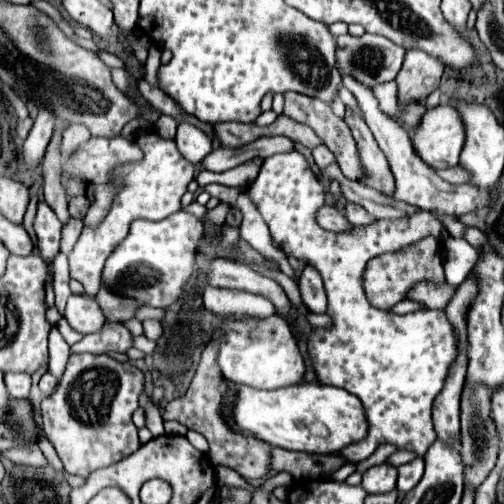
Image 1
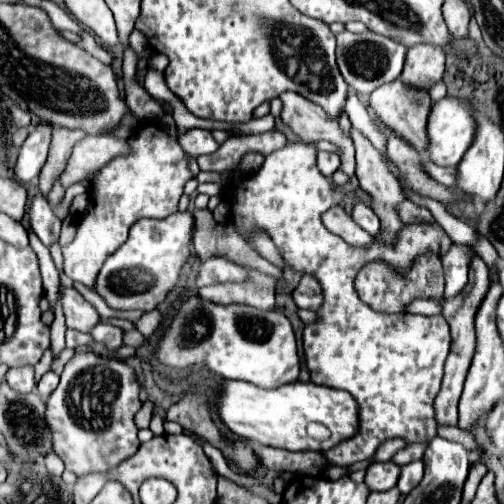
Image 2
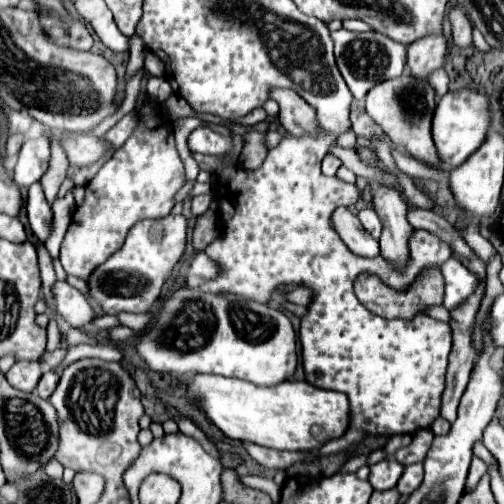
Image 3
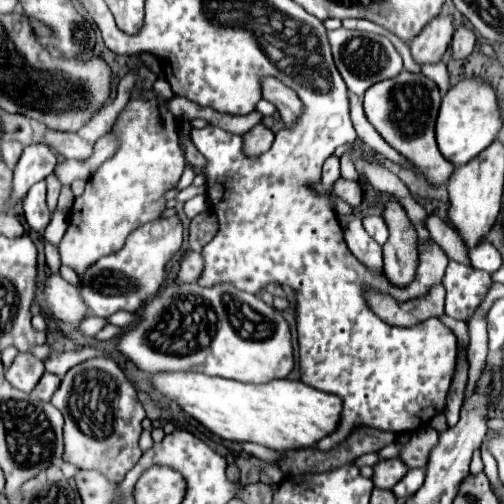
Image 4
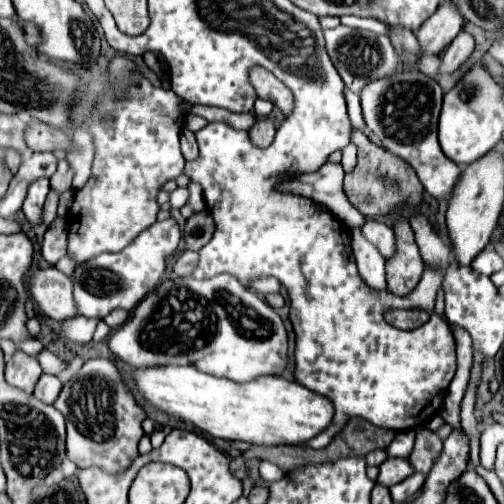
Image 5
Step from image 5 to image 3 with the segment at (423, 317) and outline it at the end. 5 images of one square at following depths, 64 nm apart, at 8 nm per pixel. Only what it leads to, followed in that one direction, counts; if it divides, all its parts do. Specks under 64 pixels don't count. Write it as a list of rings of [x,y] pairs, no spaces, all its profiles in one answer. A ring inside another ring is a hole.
[[[428,268],[428,272],[420,272],[420,280],[414,280],[406,292],[394,290],[388,284],[384,284],[376,274],[360,274],[356,278],[354,284],[354,292],[358,296],[358,300],[374,314],[384,316],[388,320],[392,318],[414,318],[416,314],[420,314],[420,310],[424,306],[434,306],[434,304],[442,304],[444,300],[444,278],[440,268]]]

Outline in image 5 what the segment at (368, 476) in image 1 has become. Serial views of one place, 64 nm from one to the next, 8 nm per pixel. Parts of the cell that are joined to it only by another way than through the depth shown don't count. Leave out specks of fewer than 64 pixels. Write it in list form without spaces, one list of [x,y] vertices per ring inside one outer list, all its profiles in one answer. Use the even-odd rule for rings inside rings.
[[[386,458],[386,460],[378,466],[378,470],[380,470],[380,472],[378,472],[376,482],[378,482],[378,484],[384,484],[386,488],[390,488],[390,486],[402,482],[404,478],[408,478],[408,476],[414,472],[414,468],[410,466],[410,462],[408,462],[406,458]]]

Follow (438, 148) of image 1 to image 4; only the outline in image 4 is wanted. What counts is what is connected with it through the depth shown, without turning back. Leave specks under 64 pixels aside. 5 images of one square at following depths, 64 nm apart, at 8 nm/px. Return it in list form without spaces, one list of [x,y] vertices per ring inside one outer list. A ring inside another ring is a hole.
[[[462,80],[456,86],[452,86],[446,96],[442,98],[440,112],[436,118],[436,140],[442,156],[454,164],[462,166],[474,156],[478,156],[492,140],[496,138],[500,130],[500,110],[496,104],[496,94],[490,84],[482,80]]]

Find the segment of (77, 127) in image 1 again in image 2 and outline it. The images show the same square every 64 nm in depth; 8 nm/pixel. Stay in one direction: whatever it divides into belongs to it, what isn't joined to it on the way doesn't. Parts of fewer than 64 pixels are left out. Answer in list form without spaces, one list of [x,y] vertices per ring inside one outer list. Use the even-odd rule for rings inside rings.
[[[58,128],[52,134],[52,146],[50,156],[44,168],[40,170],[40,192],[48,194],[54,180],[64,172],[64,166],[68,162],[68,156],[72,154],[72,148],[78,140],[82,140],[86,132],[80,132],[78,128]]]

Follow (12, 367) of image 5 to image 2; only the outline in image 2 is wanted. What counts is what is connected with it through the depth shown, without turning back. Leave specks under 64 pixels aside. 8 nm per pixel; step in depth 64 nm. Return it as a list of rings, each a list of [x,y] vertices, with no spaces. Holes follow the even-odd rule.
[[[32,366],[12,368],[6,372],[6,382],[14,392],[28,394],[34,390],[34,368]]]

